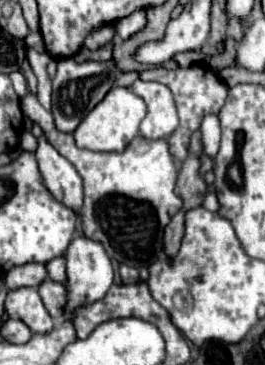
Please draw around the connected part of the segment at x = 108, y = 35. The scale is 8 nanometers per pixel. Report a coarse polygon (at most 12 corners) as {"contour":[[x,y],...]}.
{"contour":[[110,25],[94,29],[84,39],[88,49],[98,49],[116,37]]}

